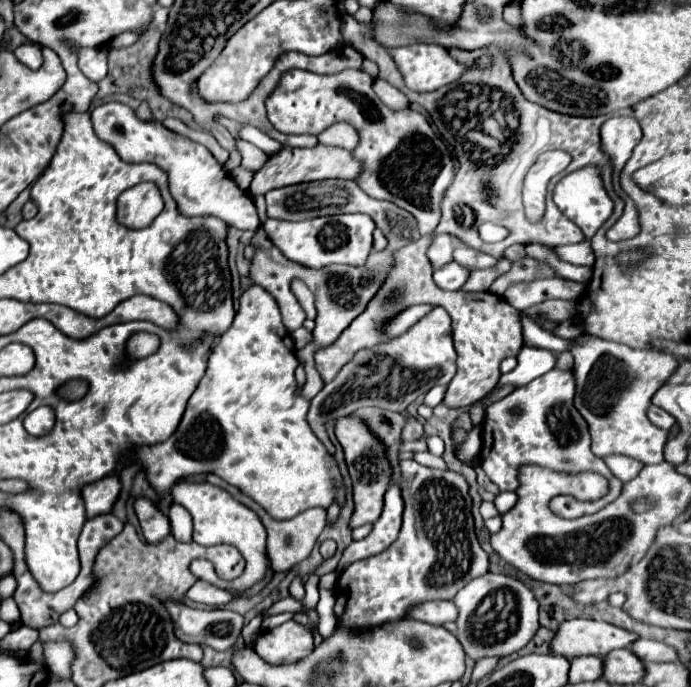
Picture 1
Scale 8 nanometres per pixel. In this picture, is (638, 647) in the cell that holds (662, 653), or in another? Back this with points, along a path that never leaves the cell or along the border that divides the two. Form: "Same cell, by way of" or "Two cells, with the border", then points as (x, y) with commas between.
Same cell, by way of (650, 647)

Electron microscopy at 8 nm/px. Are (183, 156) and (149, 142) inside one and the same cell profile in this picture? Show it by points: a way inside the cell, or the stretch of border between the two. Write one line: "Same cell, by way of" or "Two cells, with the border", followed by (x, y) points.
Same cell, by way of (166, 149)

